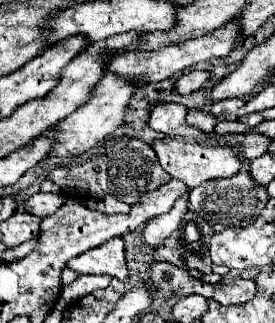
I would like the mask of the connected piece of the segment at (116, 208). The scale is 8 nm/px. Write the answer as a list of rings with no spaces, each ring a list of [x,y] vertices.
[[[107,196],[107,200],[105,200],[105,212],[107,214],[119,214],[119,212],[129,212],[129,206],[127,204],[123,204],[123,202],[119,202],[119,200],[115,200],[113,196]]]

